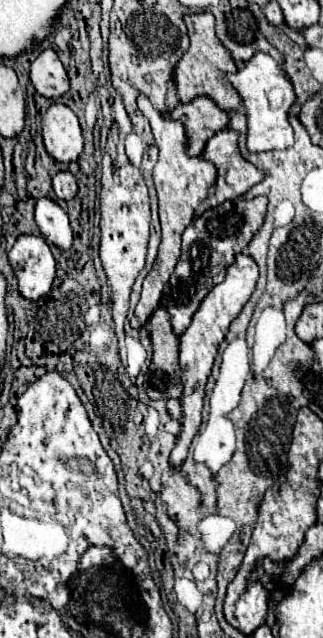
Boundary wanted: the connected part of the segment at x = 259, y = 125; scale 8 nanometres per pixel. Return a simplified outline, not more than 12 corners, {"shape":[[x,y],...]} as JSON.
{"shape":[[257,52],[227,80],[247,110],[247,150],[289,148],[289,78]]}

